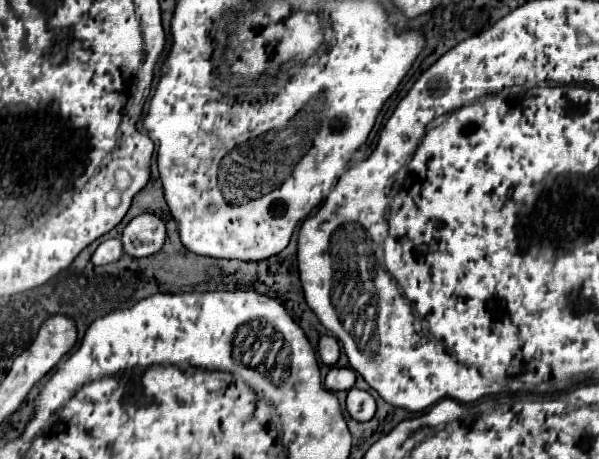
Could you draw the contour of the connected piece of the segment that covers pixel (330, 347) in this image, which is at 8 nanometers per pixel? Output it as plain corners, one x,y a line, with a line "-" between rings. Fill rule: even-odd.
334,336
320,338
320,342
318,342
318,354
320,354
320,358
322,358
324,364
334,366
338,362
338,358
340,358
340,344
338,344
338,340

